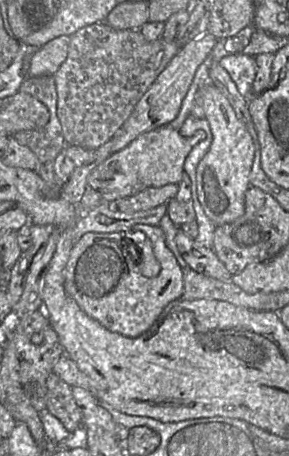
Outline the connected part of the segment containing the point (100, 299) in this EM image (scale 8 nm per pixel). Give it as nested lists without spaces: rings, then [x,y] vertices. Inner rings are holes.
[[[138,224],[121,233],[86,233],[76,241],[70,252],[64,273],[64,288],[68,296],[90,318],[111,332],[127,337],[145,333],[167,305],[182,299],[184,270],[166,244],[165,234],[157,225]],[[134,234],[143,234],[160,263],[160,273],[146,277],[131,259],[129,244]]]

